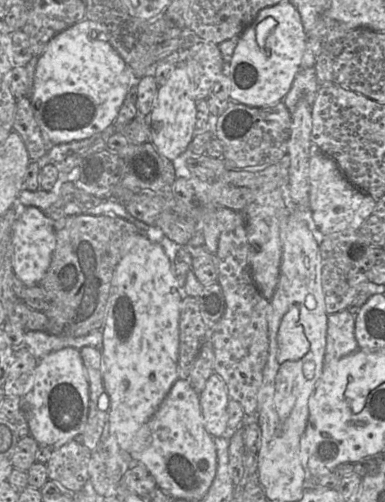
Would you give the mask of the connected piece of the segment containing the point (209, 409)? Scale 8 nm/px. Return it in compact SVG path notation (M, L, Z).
M216 373L211 374L199 396L201 414L207 432L212 437L229 439L230 431L227 428L229 395L224 381Z

